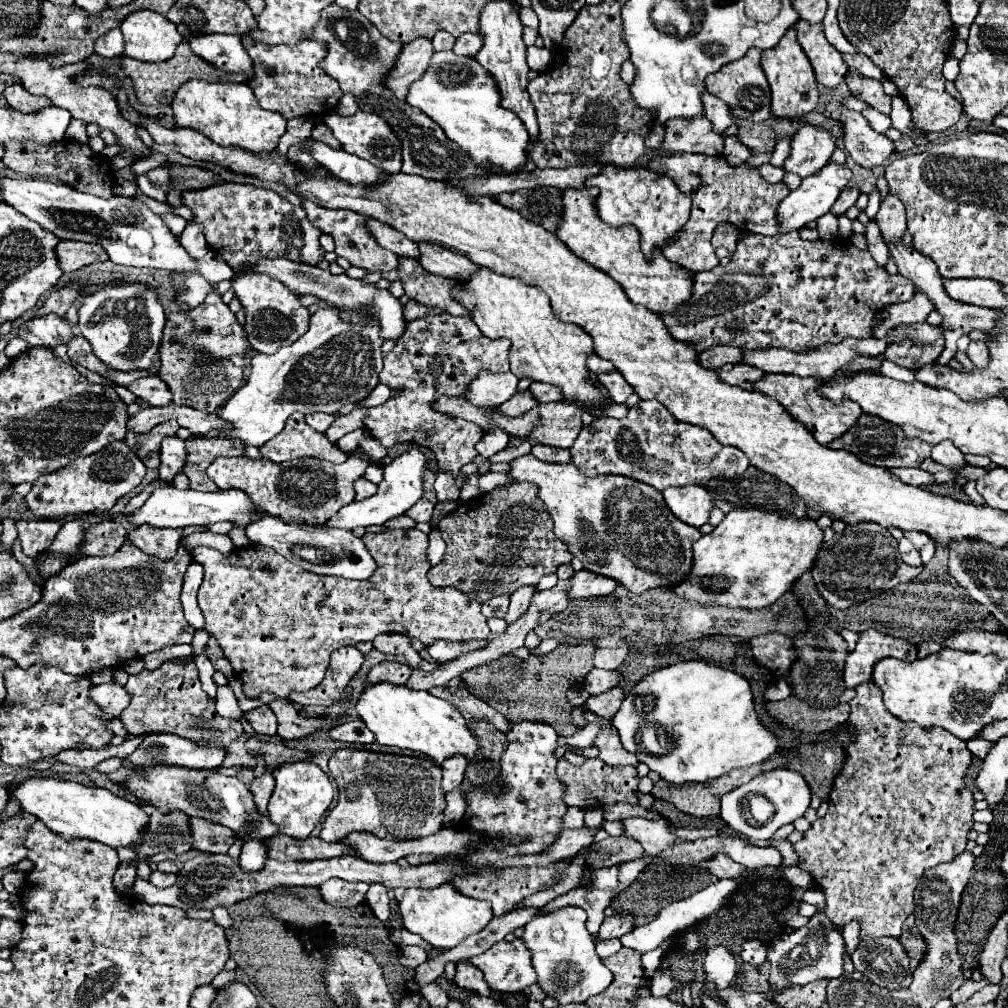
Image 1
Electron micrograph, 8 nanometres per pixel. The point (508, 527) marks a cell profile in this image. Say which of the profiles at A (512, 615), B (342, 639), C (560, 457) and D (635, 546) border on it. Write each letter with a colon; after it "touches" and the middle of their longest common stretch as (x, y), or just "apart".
A: touches (522, 586)
B: touches (452, 586)
C: apart
D: touches (549, 515)

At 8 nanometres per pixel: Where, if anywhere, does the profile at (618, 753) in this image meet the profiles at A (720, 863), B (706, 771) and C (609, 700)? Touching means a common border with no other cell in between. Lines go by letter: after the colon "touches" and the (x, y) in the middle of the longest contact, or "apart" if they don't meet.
A: apart
B: touches (621, 742)
C: touches (597, 715)

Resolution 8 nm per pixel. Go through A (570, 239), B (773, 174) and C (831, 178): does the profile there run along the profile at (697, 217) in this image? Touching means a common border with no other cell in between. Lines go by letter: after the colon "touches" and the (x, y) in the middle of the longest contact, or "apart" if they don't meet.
A: touches (675, 263)
B: touches (765, 180)
C: touches (776, 211)

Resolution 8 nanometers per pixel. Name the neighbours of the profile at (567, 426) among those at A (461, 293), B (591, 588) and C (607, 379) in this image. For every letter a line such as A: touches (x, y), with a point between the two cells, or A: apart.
A: touches (574, 400)
B: apart
C: apart

